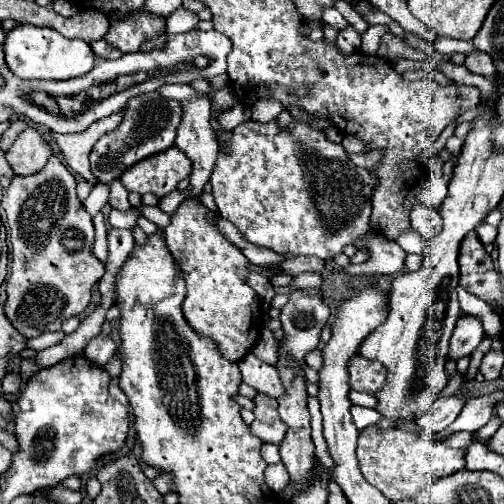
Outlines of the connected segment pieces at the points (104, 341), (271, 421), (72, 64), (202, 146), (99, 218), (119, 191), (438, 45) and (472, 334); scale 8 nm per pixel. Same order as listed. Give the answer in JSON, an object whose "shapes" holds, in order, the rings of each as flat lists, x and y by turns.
{"shapes":[[[100,332,98,336,94,336,88,342,88,346,84,348,84,354,88,354,92,358,92,362,104,366,116,354,116,350,118,350,118,344,112,340,112,336]],[[258,394,254,398,252,412,254,412,254,422,250,424,252,434,256,434,262,442,280,446,280,442,286,436,288,426,278,416,278,402,266,394]],[[20,24,6,34,4,58,8,68,18,78,40,78,40,80,68,80,72,76,82,76,94,68,94,52,84,40,64,38,52,28,38,28]],[[200,94,196,100,182,100,182,122,178,128,178,136,176,136,176,148,180,148,184,154,188,154,188,158,194,162,194,170,190,176,190,194,186,196,186,200,196,200,200,202,202,196,202,188,206,186,206,182,210,180,216,156,218,156,218,142,214,136,214,130,210,128,210,114,212,114,212,106,206,94]],[[98,212,94,216,94,228,96,228,96,240,94,240,94,254,96,258,100,258,102,262,106,262,106,256,108,256,108,246,106,246,106,222,104,222,104,214]],[[120,180,110,182,110,206,116,210,130,210,130,202,128,202,128,192,122,188]],[[440,37,433,44,433,49,436,52,440,52,446,60,450,60,452,58,452,54,456,54,456,52,460,52,460,54,472,54,472,52,476,52,474,50,474,46,472,46,472,42,464,42,464,40,452,40,452,38,448,37]],[[462,314,460,320,456,322,456,328,454,328,452,338,450,338,448,360,458,362,460,358,470,356,476,350,476,346,482,342,482,338,484,338,482,322,474,316]]]}

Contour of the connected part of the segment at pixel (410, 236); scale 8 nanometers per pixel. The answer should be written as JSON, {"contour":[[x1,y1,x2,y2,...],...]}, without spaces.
{"contour":[[408,230,408,232,404,232,400,238,398,238,398,244,400,244,400,248,404,250,404,252,408,252,408,254,420,254,422,256,422,252,424,252,424,246,426,246,426,240,416,232,416,230]]}

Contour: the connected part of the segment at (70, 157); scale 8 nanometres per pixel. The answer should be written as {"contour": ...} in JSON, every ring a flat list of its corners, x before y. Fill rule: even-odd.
{"contour":[[118,110,116,114,110,114,108,118,102,118,98,122,92,124,92,128,80,132,80,134,60,134,60,136,54,136,52,138,56,140,56,144,60,146,62,150,62,156,66,160,66,164,78,172,80,176,84,176,86,180,92,180,94,184,100,184,98,180,94,180,92,172,90,172,90,164,88,164,88,154,92,150,92,146,96,144,96,140,100,136,104,136,108,130,112,130,114,126,120,124,122,120,122,114,124,110]]}

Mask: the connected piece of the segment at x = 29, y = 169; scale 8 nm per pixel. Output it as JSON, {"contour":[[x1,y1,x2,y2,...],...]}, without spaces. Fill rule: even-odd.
{"contour":[[26,128,6,152,6,160,14,176,32,176,32,172,34,174,40,172,50,156,52,156,52,148,44,142,42,134,34,128]]}

